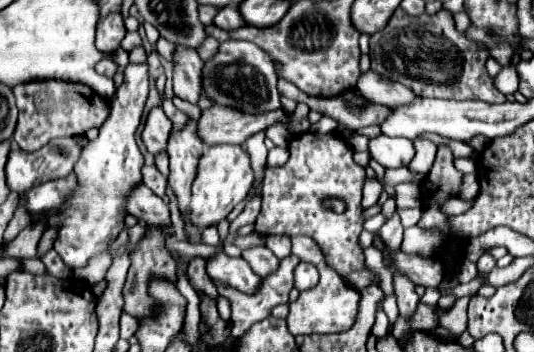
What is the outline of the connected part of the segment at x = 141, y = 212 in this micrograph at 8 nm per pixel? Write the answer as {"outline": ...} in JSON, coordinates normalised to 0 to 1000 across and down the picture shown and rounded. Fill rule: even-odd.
{"outline":[[[260,526],[257,537],[249,537],[249,548],[238,560],[238,594],[245,611],[260,616],[272,639],[301,639],[309,662],[324,668],[320,662],[324,634],[316,622],[313,577],[305,577],[305,565],[294,560],[272,526]]]}

